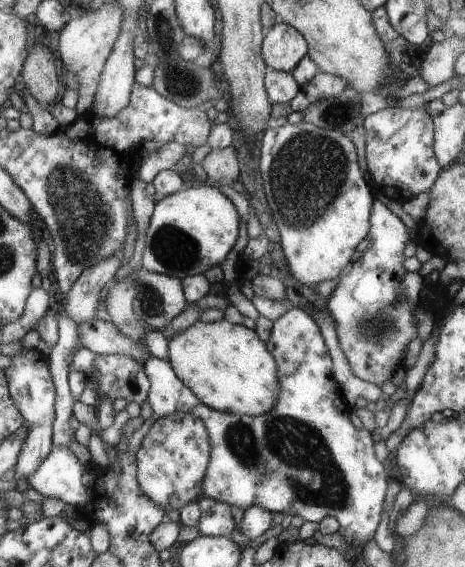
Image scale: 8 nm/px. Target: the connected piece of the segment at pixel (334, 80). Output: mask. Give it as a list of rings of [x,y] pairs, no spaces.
[[[318,71],[308,83],[299,86],[293,99],[289,100],[290,109],[300,112],[320,99],[339,95],[345,87],[348,87],[348,81],[345,79]]]

